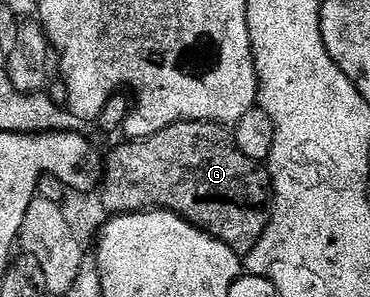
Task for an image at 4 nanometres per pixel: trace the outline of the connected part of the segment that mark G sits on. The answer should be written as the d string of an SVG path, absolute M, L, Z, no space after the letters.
M177 122L147 138L126 140L123 146L116 147L110 155L107 153L104 158L104 177L100 187L100 197L107 215L119 216L140 214L148 210L168 210L172 214L181 216L184 221L191 222L193 226L197 226L205 234L210 234L216 240L228 244L228 248L232 248L238 255L245 256L256 248L256 244L262 239L264 232L268 228L274 205L274 185L270 183L269 169L256 160L248 160L248 156L244 156L244 152L240 152L233 133L225 125L217 122Z

